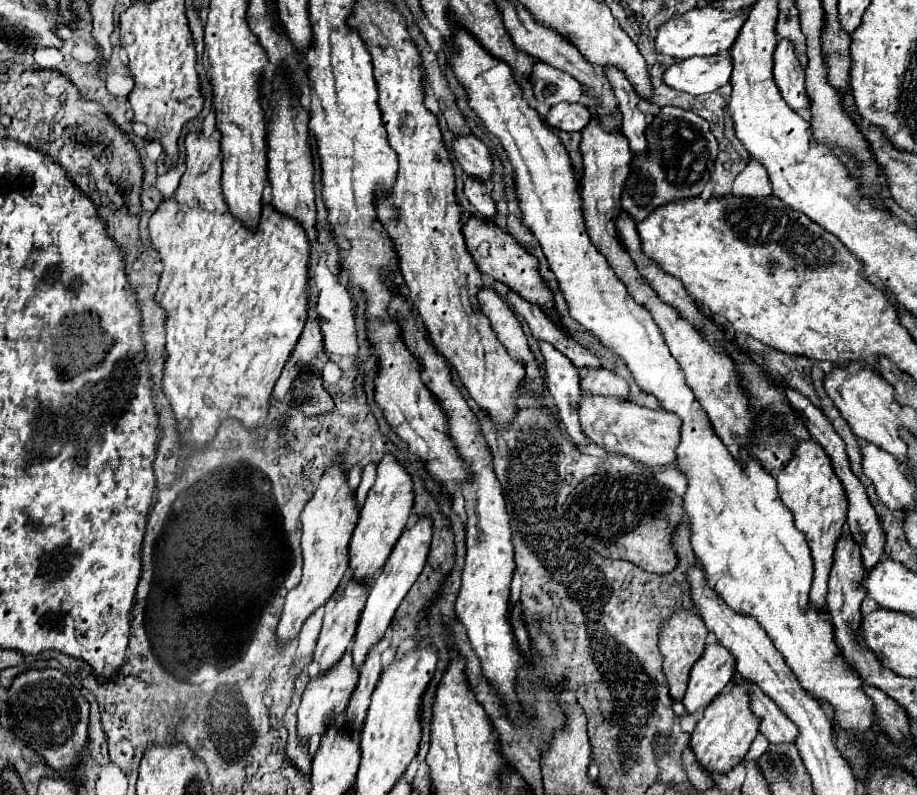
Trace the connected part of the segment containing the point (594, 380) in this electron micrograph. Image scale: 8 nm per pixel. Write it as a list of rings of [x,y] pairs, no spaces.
[[[589,369],[581,379],[583,395],[611,395],[619,399],[629,399],[629,385],[623,377],[609,369]]]

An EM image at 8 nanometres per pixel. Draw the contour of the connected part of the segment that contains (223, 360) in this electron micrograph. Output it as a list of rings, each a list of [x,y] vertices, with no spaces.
[[[215,129],[215,133],[211,137],[205,137],[203,131],[191,131],[185,137],[185,149],[187,149],[187,169],[181,177],[181,183],[177,187],[177,191],[173,193],[173,197],[161,201],[161,205],[157,207],[157,211],[151,215],[149,221],[149,233],[151,233],[151,243],[153,247],[157,247],[157,253],[163,261],[163,273],[161,273],[161,281],[159,281],[159,289],[157,289],[157,303],[163,305],[163,309],[167,311],[167,359],[165,359],[165,375],[163,375],[163,391],[167,395],[167,399],[171,401],[175,419],[189,419],[191,421],[191,429],[187,433],[181,433],[181,439],[185,443],[191,445],[191,449],[201,449],[205,443],[209,443],[215,433],[217,427],[221,425],[223,419],[239,419],[247,429],[255,429],[263,417],[267,415],[267,407],[269,407],[269,397],[273,391],[273,385],[277,381],[277,377],[281,375],[281,369],[285,367],[291,351],[295,349],[297,339],[303,333],[305,321],[307,321],[307,291],[309,291],[309,239],[305,229],[293,219],[293,217],[285,217],[281,213],[277,213],[273,209],[273,205],[265,205],[263,203],[263,211],[257,223],[257,229],[253,227],[245,227],[239,219],[235,219],[223,199],[221,193],[221,133]]]

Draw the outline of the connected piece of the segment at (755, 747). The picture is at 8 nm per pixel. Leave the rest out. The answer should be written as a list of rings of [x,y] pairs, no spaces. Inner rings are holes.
[[[759,732],[741,764],[746,765],[750,761],[757,760],[763,753],[765,753],[765,751],[767,751],[769,744],[770,743],[766,737]]]

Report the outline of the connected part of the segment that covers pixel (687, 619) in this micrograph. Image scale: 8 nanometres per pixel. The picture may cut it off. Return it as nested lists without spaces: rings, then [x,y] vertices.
[[[679,611],[661,629],[659,649],[665,657],[665,663],[663,663],[665,677],[667,677],[667,683],[669,683],[671,697],[675,701],[683,701],[683,697],[685,697],[689,671],[691,671],[691,667],[695,665],[695,661],[701,657],[701,653],[705,649],[705,637],[707,637],[707,627],[705,627],[703,619],[699,615],[695,615],[693,611]]]

